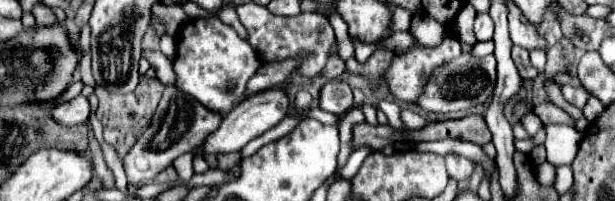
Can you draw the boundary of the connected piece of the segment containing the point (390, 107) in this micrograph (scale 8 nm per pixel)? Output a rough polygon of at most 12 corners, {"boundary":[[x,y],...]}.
{"boundary":[[380,100],[378,108],[388,116],[394,128],[404,130],[398,104]]}

